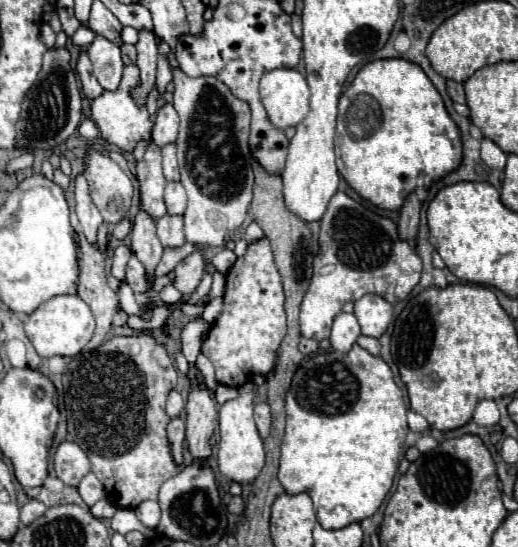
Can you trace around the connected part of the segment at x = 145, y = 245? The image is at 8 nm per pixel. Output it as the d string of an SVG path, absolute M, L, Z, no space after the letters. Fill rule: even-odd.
M137 212L129 238L131 238L131 252L145 266L145 274L147 274L147 282L151 290L155 280L153 272L163 256L163 246L159 244L159 238L155 234L155 222L145 212Z

